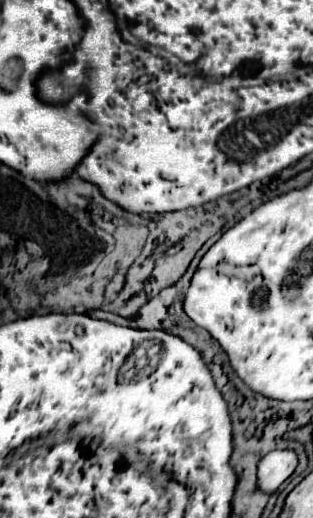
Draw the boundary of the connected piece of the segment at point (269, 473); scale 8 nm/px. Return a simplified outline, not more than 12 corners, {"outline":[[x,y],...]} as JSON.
{"outline":[[273,450],[257,466],[257,486],[275,492],[297,466],[291,450]]}

